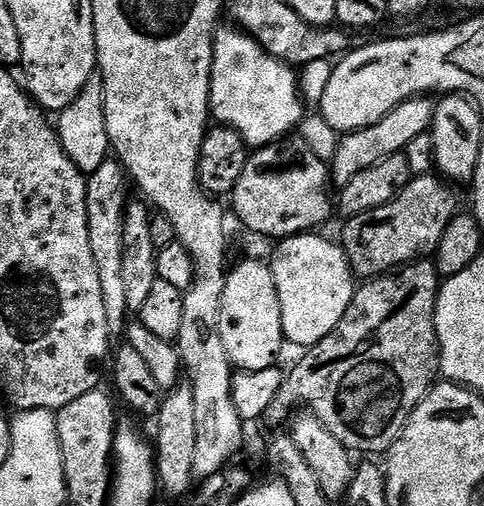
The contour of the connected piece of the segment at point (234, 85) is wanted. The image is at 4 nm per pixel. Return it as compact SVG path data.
M235 25L221 26L212 47L212 109L211 118L219 126L234 129L249 148L259 149L278 139L291 136L306 117L304 103L300 100L300 83L291 63L275 59L269 51L262 49L246 32Z

